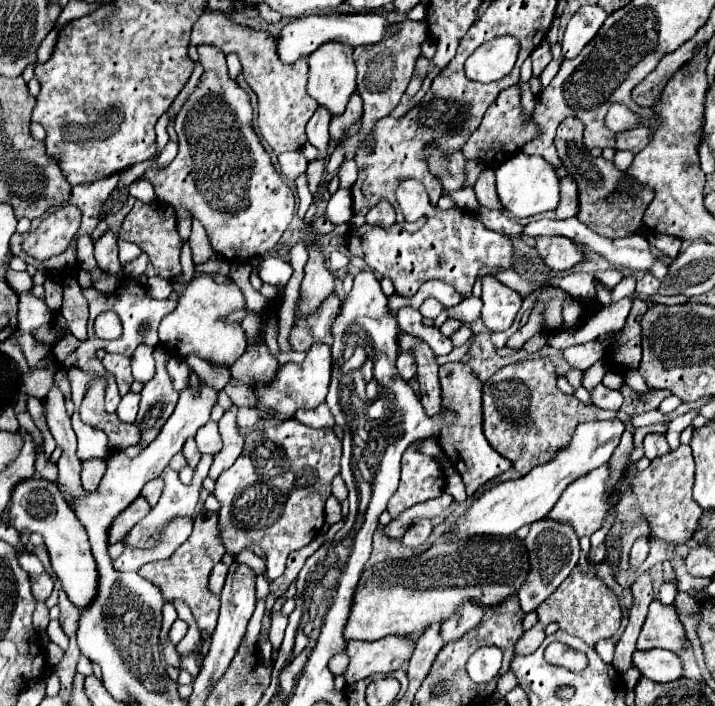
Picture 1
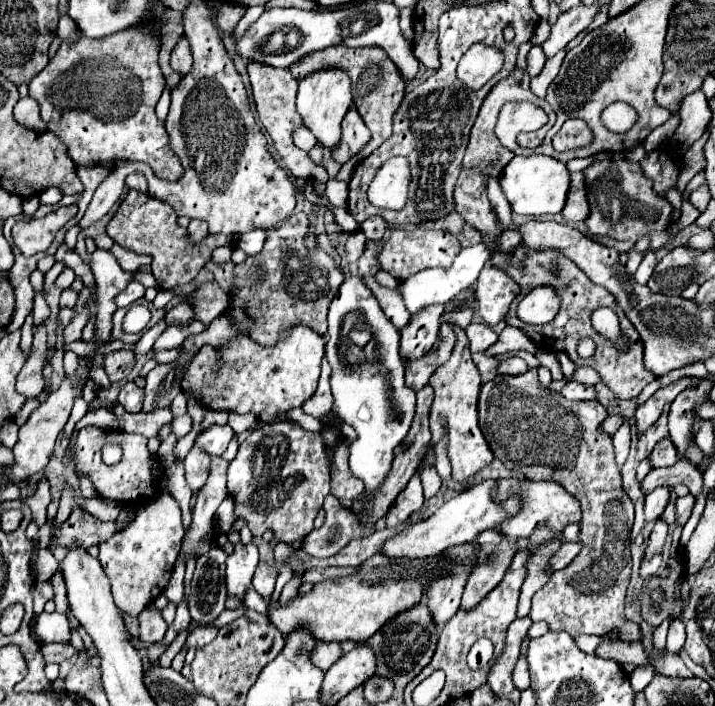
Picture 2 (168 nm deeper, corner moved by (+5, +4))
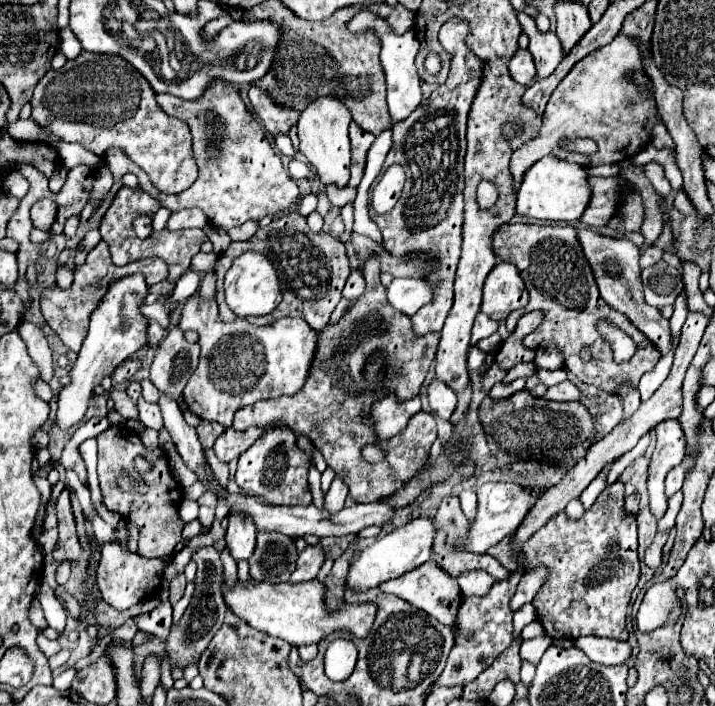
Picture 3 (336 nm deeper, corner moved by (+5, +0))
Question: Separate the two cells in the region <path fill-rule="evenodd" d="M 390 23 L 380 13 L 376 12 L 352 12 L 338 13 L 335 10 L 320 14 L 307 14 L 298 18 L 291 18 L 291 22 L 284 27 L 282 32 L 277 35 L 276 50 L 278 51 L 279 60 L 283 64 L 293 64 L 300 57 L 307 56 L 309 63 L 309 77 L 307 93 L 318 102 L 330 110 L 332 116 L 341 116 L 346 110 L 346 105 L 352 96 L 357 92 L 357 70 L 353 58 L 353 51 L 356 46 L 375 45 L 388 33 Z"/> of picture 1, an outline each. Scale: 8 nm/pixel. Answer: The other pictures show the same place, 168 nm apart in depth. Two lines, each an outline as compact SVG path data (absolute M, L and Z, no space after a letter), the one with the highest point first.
M335 10L320 14L307 14L298 18L291 18L291 22L277 35L276 50L279 60L283 64L293 64L294 61L303 56L309 56L320 45L326 41L340 41L341 44L353 45L375 45L388 33L390 23L380 13L376 12L352 12L338 13Z
M326 41L326 44L320 45L309 56L309 77L307 93L318 102L330 110L332 116L341 116L346 110L346 105L352 96L357 92L357 70L353 58L353 45L341 44L340 41Z

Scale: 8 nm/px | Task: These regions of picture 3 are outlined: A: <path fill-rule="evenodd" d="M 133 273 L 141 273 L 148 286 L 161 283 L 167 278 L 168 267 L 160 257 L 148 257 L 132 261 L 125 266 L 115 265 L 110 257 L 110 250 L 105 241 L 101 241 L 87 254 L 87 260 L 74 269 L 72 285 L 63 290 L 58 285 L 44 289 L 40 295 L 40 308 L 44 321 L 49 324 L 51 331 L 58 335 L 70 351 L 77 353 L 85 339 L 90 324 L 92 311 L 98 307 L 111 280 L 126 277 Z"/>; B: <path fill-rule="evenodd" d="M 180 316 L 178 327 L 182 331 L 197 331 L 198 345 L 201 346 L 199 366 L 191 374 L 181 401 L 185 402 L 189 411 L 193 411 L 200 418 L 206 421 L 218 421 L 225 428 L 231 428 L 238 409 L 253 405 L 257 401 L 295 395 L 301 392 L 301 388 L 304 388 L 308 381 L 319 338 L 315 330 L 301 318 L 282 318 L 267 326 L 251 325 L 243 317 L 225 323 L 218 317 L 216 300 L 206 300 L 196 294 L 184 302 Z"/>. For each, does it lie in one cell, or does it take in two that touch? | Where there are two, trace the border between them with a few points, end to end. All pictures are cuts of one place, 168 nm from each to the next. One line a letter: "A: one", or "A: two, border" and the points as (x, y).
A: one
B: one

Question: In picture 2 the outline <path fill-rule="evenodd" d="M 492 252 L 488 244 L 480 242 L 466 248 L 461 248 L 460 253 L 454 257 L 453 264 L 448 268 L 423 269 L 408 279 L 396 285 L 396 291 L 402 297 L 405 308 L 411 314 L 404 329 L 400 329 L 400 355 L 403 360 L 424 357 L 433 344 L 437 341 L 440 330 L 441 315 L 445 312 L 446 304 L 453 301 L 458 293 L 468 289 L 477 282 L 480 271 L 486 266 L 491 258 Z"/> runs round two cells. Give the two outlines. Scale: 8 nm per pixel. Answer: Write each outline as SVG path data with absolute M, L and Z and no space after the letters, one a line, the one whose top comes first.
M480 242L466 248L461 248L460 253L454 257L453 264L448 268L429 268L423 269L408 279L396 285L396 291L402 297L405 308L411 315L421 312L421 309L436 304L448 304L453 301L458 293L468 289L477 282L480 271L486 266L491 258L492 252L488 244Z
M436 304L411 315L404 329L400 329L400 355L403 360L424 357L437 341L441 315L446 304Z

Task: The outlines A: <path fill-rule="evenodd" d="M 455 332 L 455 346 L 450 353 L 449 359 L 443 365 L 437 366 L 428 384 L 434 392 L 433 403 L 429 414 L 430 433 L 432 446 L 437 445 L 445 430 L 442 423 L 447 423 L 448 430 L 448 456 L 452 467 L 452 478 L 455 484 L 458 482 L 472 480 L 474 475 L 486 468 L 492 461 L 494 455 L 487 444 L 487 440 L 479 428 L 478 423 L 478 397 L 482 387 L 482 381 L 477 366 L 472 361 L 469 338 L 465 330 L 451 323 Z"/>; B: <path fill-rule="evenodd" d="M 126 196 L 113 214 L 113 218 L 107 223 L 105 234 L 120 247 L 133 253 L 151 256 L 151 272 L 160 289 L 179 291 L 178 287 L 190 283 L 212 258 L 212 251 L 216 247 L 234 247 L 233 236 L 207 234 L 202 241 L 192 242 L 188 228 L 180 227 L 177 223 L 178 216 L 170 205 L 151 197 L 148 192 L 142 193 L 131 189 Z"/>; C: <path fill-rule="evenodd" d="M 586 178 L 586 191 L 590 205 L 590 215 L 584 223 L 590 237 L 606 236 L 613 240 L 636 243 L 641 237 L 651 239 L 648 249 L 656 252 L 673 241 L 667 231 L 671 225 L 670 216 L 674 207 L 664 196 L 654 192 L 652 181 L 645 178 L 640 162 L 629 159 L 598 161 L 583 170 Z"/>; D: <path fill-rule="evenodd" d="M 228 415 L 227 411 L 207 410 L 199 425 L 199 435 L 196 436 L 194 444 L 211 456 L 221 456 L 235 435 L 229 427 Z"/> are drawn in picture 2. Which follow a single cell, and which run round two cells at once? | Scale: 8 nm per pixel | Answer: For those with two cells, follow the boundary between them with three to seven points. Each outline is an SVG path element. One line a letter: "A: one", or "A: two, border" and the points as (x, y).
A: one
B: one
C: one
D: two, border (227, 424), (212, 424), (199, 434)

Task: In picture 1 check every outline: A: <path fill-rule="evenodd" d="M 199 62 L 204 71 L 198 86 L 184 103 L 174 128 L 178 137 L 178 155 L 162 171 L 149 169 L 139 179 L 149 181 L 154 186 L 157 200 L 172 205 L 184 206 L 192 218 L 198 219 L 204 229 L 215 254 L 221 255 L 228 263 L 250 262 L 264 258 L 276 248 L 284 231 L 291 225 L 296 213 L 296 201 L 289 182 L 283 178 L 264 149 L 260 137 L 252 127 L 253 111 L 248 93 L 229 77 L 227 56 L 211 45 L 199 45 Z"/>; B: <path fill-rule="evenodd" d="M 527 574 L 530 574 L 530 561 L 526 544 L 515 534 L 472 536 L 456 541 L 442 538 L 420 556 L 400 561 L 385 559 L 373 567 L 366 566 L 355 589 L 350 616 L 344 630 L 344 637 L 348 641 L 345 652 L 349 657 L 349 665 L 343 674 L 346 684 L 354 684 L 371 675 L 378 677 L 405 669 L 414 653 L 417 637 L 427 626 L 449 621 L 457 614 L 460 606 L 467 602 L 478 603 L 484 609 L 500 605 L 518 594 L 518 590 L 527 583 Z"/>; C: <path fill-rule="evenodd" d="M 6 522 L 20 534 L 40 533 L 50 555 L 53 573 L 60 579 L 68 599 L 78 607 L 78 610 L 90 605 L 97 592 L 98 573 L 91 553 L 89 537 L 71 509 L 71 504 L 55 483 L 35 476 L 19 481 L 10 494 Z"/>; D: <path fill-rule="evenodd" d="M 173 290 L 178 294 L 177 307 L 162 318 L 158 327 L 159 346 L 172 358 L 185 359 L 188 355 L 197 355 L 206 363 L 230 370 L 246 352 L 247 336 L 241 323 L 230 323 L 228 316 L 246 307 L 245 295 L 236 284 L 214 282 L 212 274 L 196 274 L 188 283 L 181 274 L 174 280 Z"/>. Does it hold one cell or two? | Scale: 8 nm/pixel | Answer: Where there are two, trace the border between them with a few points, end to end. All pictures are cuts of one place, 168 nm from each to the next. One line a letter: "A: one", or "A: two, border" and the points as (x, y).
A: one
B: two, border (416, 637), (414, 635), (389, 634), (376, 640), (351, 639), (348, 641)
C: one
D: one

